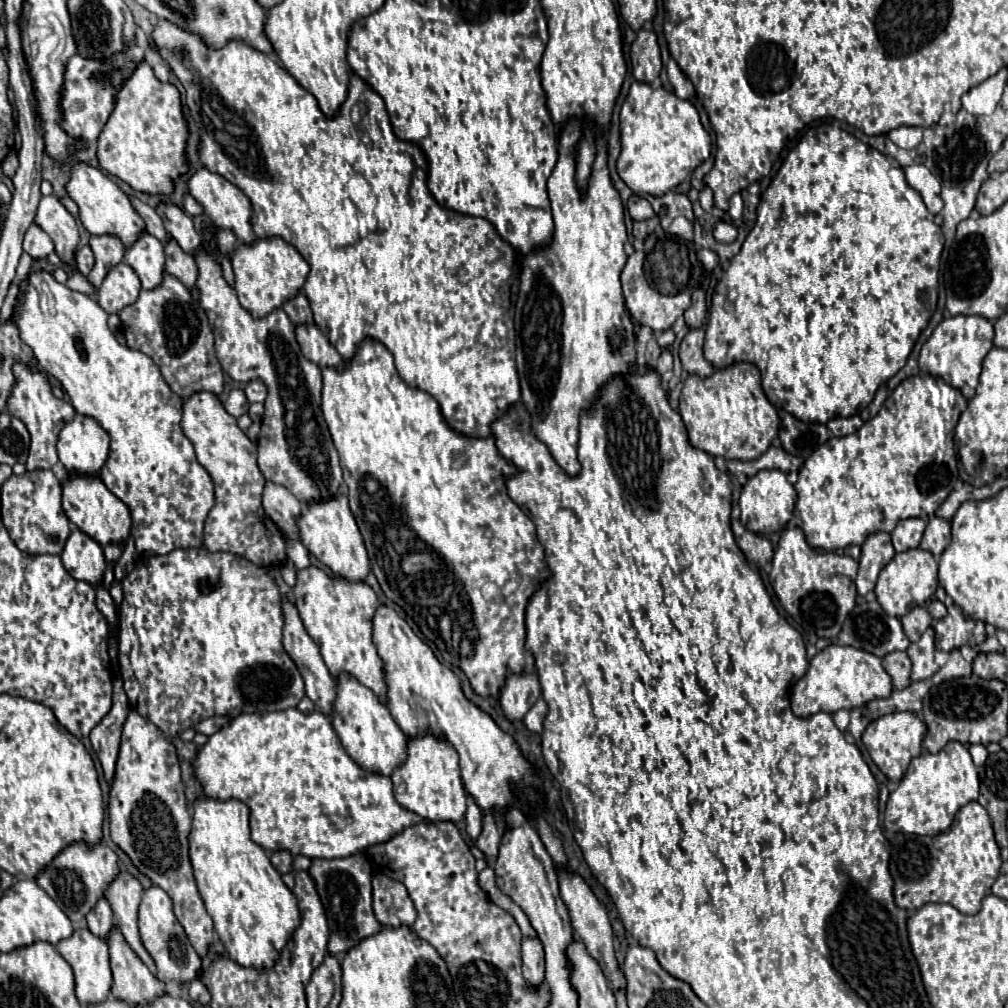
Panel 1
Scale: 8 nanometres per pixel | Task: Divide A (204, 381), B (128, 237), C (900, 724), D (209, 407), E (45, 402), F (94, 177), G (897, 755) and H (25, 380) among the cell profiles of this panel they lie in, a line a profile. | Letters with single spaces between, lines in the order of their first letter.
A
B F
C G
D
E H

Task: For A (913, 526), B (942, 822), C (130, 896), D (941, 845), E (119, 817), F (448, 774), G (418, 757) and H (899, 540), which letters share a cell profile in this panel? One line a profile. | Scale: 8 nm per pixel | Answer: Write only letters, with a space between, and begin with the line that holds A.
A H
B
C
D
E
F G

